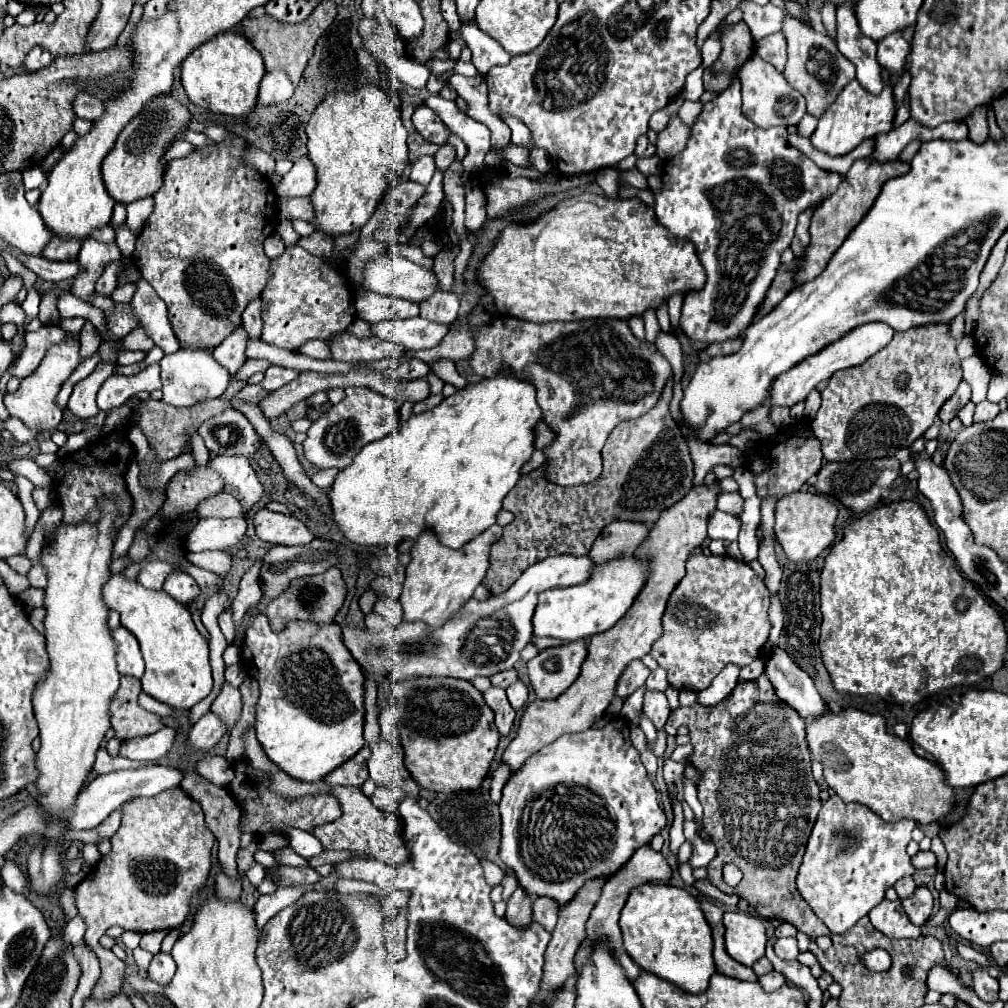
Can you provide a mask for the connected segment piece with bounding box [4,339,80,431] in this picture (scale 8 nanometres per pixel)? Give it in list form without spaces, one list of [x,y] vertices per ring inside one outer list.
[[[78,339],[64,341],[60,345],[50,347],[46,357],[44,357],[44,361],[36,369],[36,373],[32,373],[30,377],[22,379],[18,391],[6,393],[4,405],[6,405],[8,413],[10,413],[10,417],[18,417],[30,429],[38,429],[38,431],[52,431],[52,429],[56,429],[56,425],[62,419],[62,409],[56,405],[56,395],[58,395],[62,383],[72,375],[72,371],[80,363],[78,351],[80,351]]]

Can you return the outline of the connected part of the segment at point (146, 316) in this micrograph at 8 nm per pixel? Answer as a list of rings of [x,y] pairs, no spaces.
[[[140,279],[136,285],[138,289],[130,301],[136,317],[140,319],[146,333],[154,339],[158,347],[162,347],[166,355],[176,353],[180,349],[180,341],[176,339],[170,321],[166,317],[166,303],[158,297],[158,293],[148,281]]]

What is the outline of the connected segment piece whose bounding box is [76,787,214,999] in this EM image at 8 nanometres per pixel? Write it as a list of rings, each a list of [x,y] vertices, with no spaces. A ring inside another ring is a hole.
[[[174,787],[166,793],[160,793],[152,799],[132,799],[122,807],[122,821],[118,831],[112,835],[112,851],[102,857],[102,861],[86,875],[86,879],[76,889],[76,907],[78,913],[86,919],[86,943],[94,949],[100,961],[100,977],[92,989],[90,997],[108,999],[122,991],[124,979],[124,961],[118,959],[110,949],[100,945],[99,939],[112,927],[120,925],[130,931],[156,931],[156,929],[176,929],[190,913],[190,899],[200,891],[212,867],[212,845],[214,835],[204,823],[204,813],[198,801],[194,801],[186,791]]]

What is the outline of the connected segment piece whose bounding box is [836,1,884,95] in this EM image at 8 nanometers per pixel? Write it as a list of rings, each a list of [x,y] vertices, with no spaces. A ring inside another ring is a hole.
[[[846,1],[836,7],[836,45],[840,53],[856,67],[856,79],[870,93],[880,93],[884,81],[880,77],[880,65],[876,61],[876,41],[864,37],[858,27],[854,1]]]

